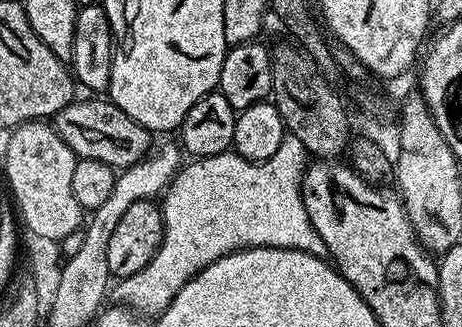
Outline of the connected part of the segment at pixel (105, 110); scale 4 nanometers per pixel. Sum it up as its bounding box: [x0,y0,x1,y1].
[53,98,153,170]

